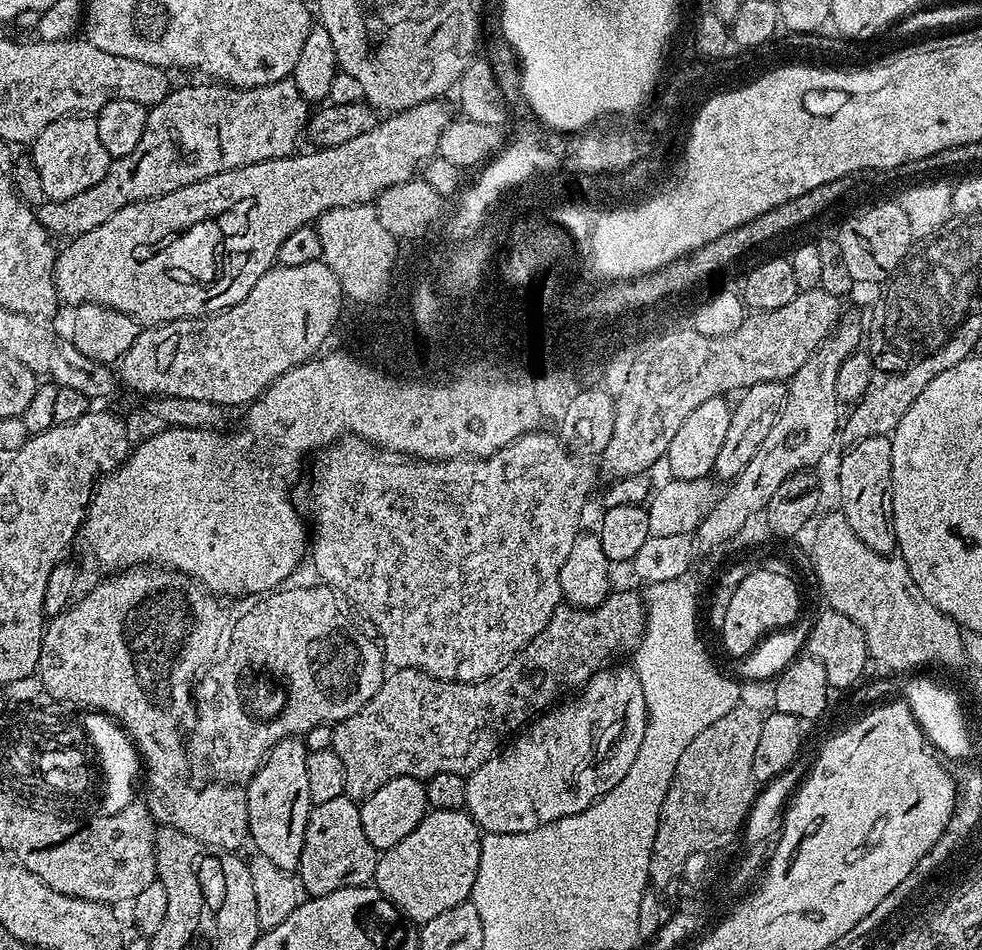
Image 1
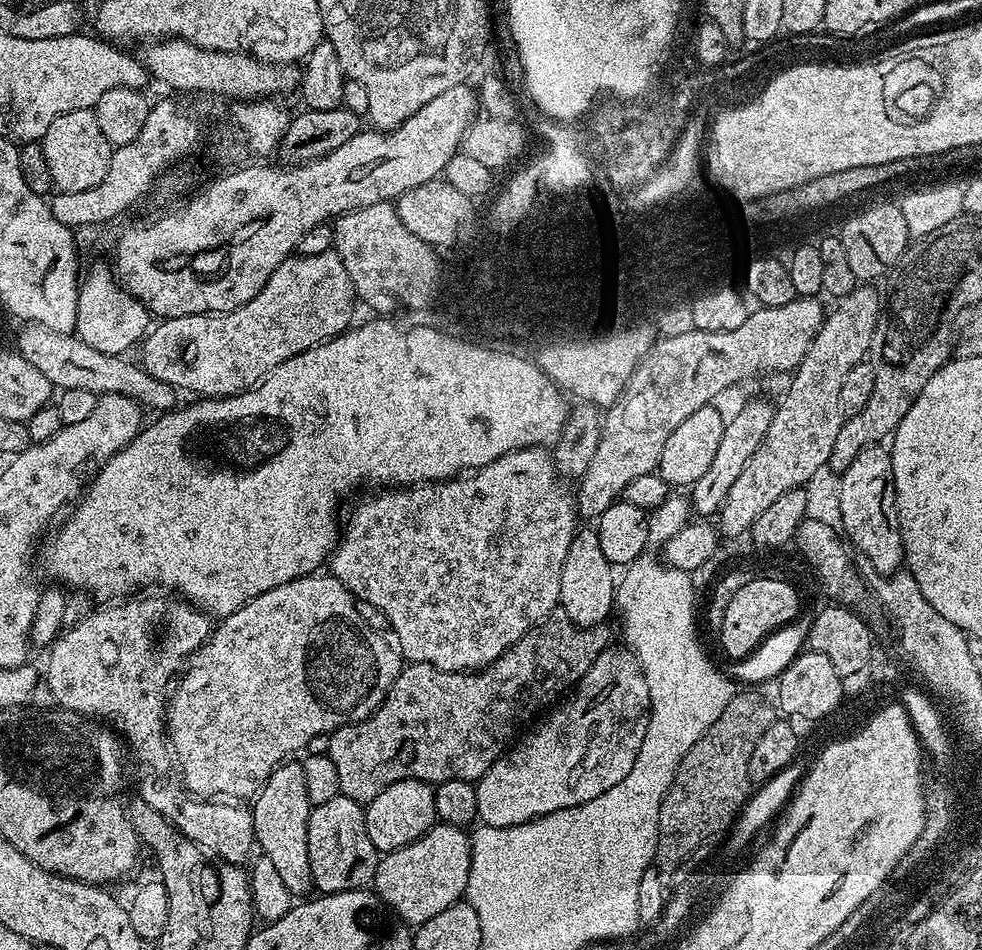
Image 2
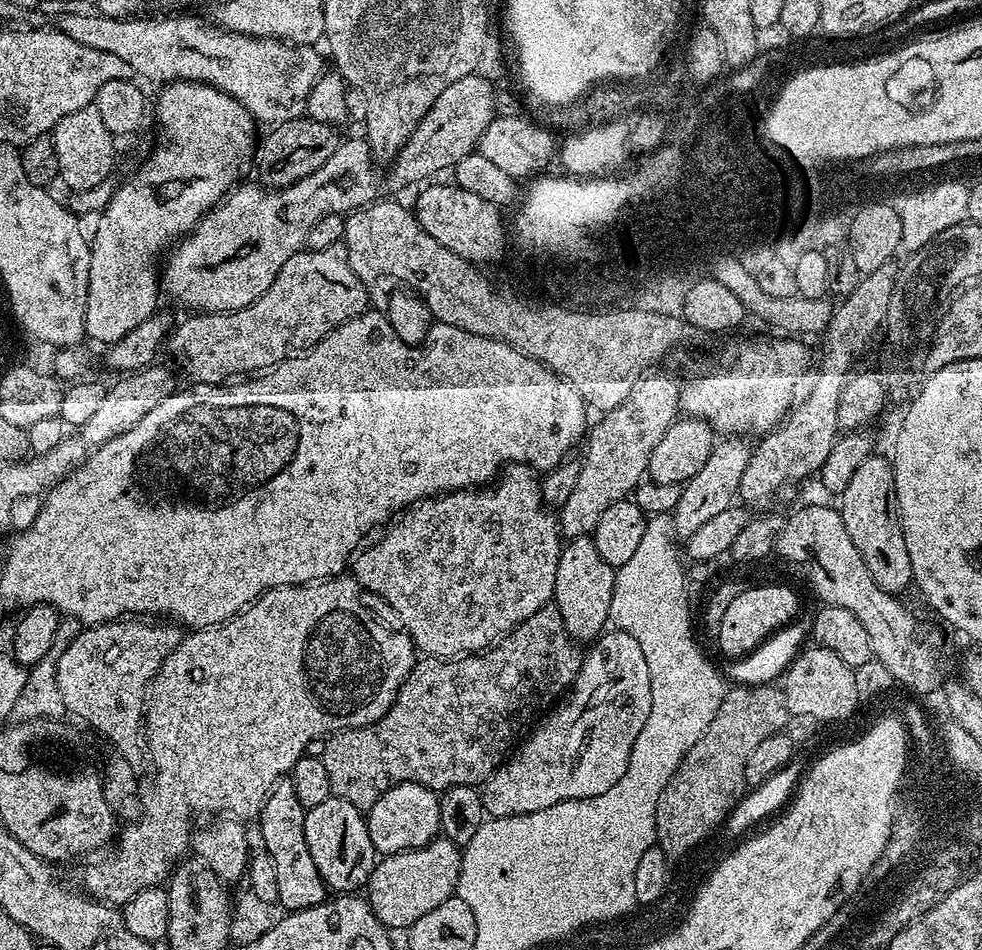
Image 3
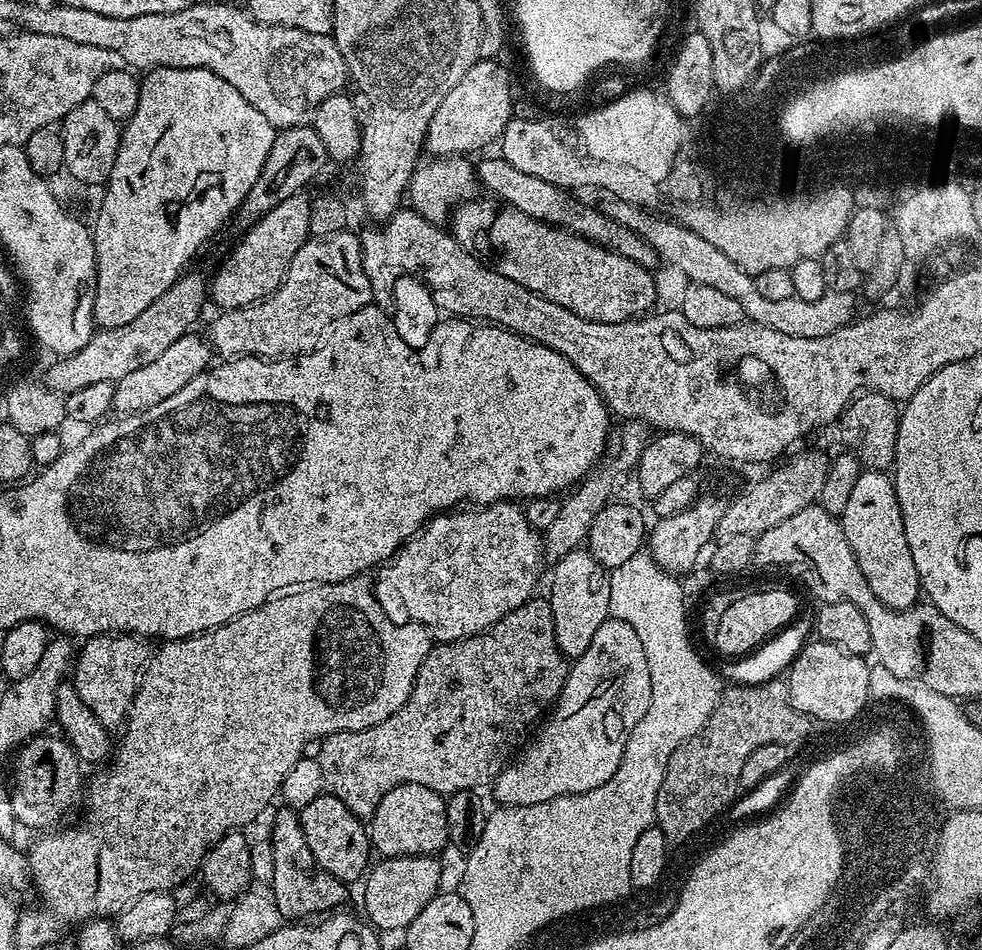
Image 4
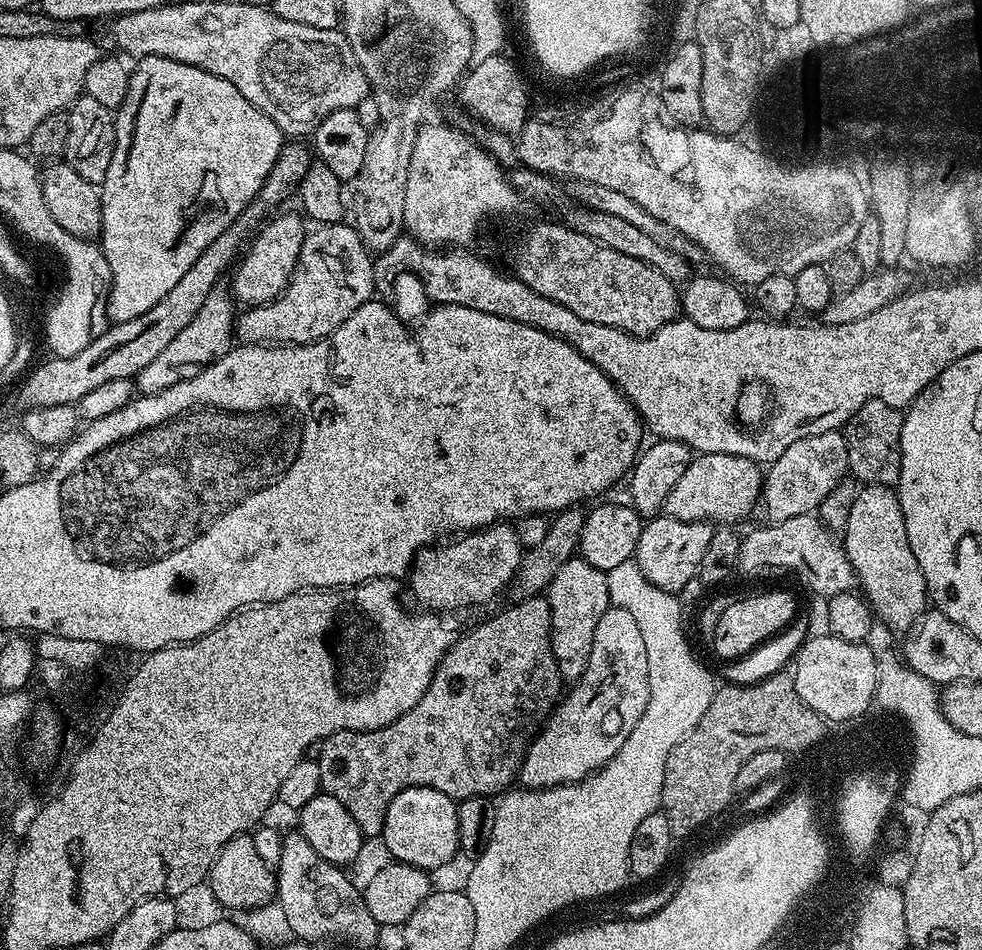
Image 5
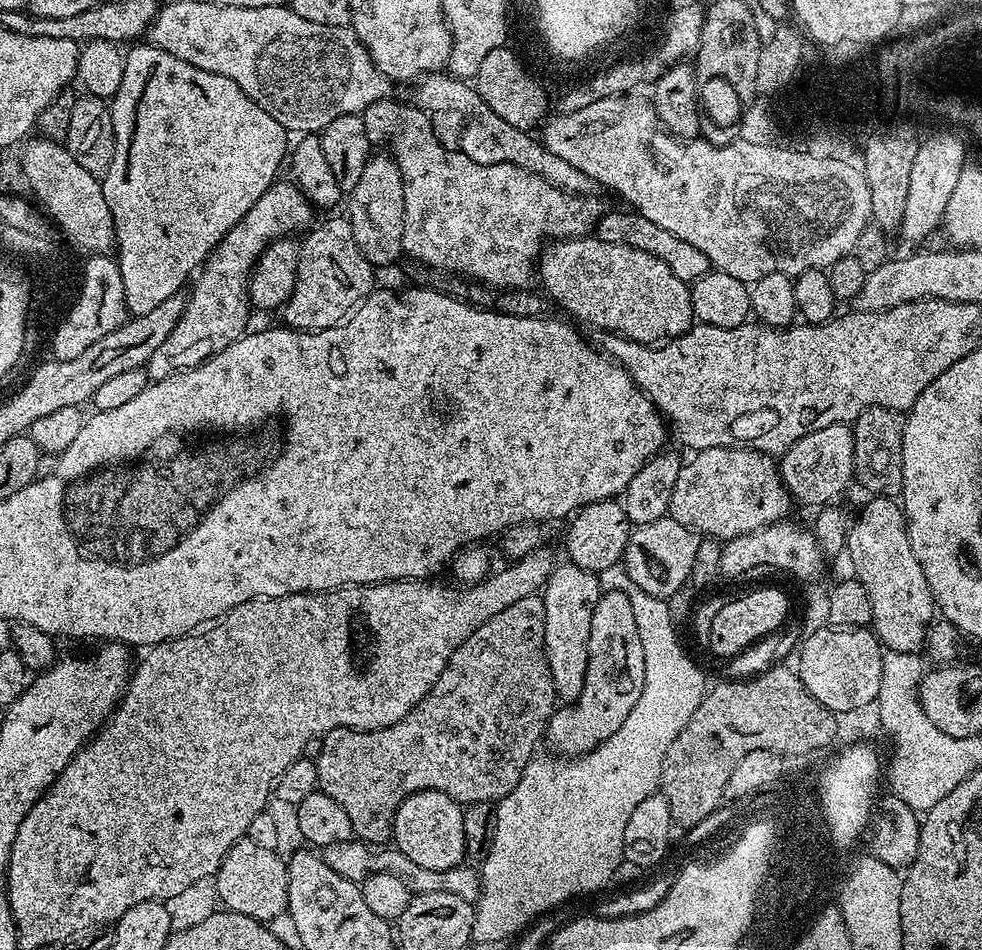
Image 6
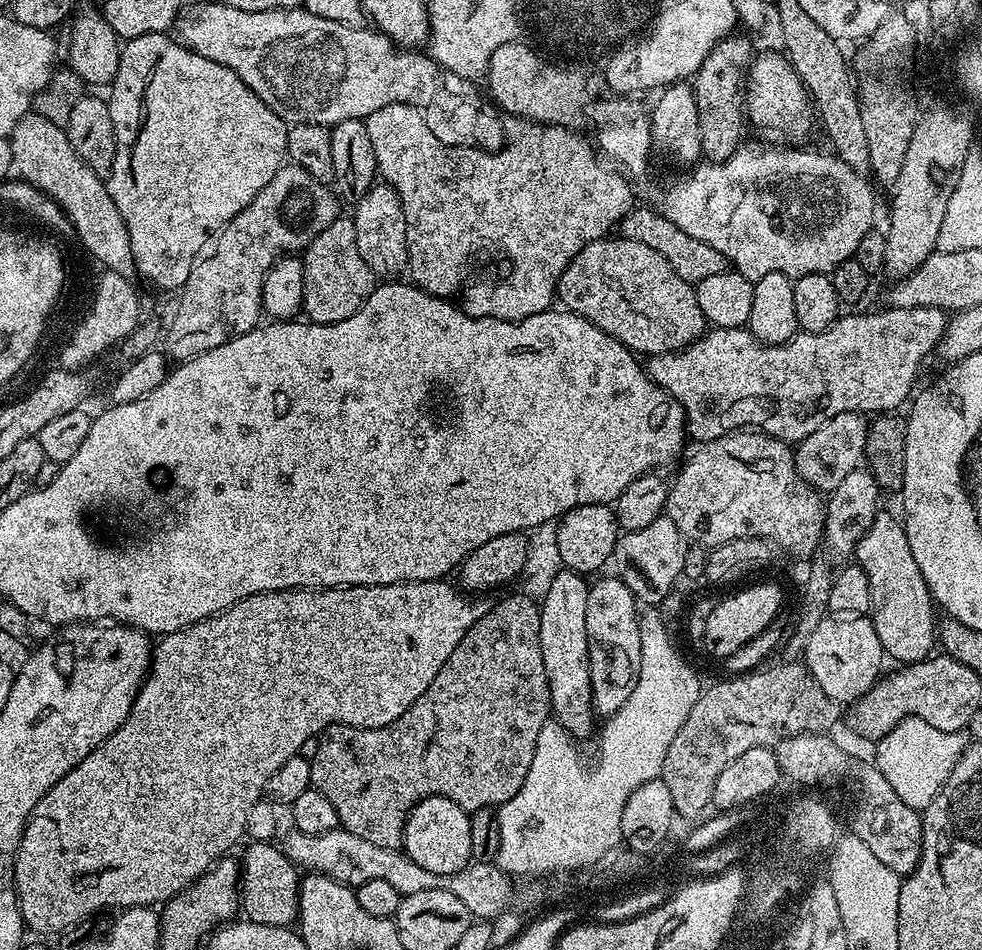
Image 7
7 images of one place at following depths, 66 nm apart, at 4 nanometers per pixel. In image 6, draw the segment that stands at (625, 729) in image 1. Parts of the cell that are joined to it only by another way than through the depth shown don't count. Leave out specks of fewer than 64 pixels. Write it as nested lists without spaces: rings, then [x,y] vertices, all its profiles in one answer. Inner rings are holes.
[[[605,591],[598,606],[594,606],[594,618],[590,618],[588,669],[582,694],[571,707],[557,707],[548,720],[546,744],[548,740],[553,748],[549,749],[561,757],[575,758],[587,756],[606,742],[634,710],[634,702],[642,694],[645,670],[642,638],[638,638],[638,622],[634,622],[630,598],[625,592]]]

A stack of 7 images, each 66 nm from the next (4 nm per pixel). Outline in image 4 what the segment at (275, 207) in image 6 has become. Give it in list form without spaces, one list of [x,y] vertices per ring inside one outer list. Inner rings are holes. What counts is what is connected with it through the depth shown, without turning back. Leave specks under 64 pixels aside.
[[[189,334],[178,338],[178,342],[174,342],[174,346],[170,346],[161,356],[154,358],[154,362],[138,366],[138,370],[126,374],[126,378],[115,381],[113,409],[120,414],[135,414],[150,406],[158,406],[158,402],[166,402],[170,394],[182,390],[186,382],[205,371],[213,363],[214,349],[203,335],[196,335]]]

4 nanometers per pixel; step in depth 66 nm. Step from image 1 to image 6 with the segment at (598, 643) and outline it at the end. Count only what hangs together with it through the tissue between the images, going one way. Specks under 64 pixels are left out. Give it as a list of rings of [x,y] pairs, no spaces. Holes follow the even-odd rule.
[[[539,595],[521,598],[519,602],[514,602],[514,606],[506,606],[506,610],[502,610],[502,614],[494,614],[494,618],[482,622],[482,626],[478,626],[478,630],[474,630],[474,634],[470,634],[470,638],[466,638],[466,642],[462,642],[462,646],[458,646],[458,650],[454,650],[454,654],[450,654],[450,662],[446,662],[442,674],[438,674],[438,682],[434,682],[434,686],[430,686],[430,690],[424,695],[422,702],[418,702],[418,706],[409,710],[401,720],[394,722],[394,726],[386,726],[369,732],[356,732],[352,728],[335,728],[323,736],[321,756],[316,760],[318,788],[330,798],[334,798],[334,802],[338,802],[342,806],[342,810],[346,810],[355,839],[369,846],[387,845],[392,839],[392,823],[396,817],[398,806],[415,792],[425,792],[426,790],[445,792],[457,804],[469,806],[488,801],[499,802],[506,794],[510,794],[510,790],[514,790],[514,786],[518,786],[526,766],[537,751],[536,743],[539,740],[541,743],[542,737],[548,731],[548,720],[558,707],[554,682],[550,678],[550,666],[546,662],[544,653],[545,622],[546,606],[543,599]]]

